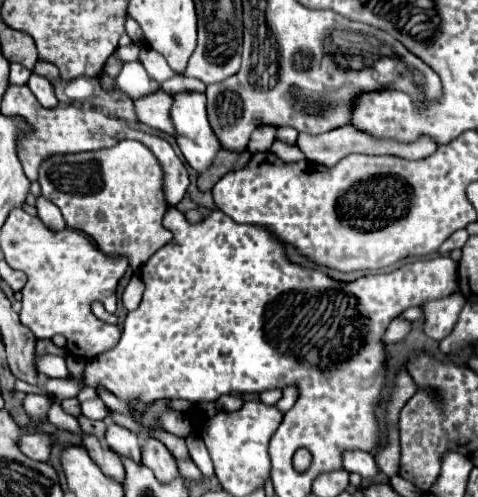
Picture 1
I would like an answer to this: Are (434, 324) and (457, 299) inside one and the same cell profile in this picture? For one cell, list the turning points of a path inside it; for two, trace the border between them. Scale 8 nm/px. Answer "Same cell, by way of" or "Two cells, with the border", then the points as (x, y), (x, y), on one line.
Same cell, by way of (433, 318), (437, 307)

